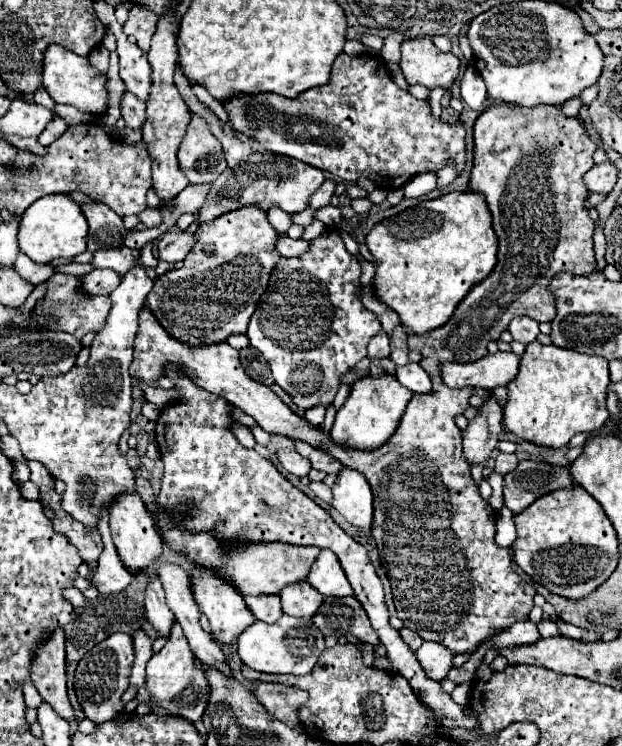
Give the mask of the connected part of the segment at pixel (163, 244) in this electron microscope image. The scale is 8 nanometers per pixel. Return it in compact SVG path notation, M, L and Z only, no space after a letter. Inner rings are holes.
M165 232L161 236L161 240L157 242L157 250L159 250L159 260L165 260L165 262L179 262L183 260L195 246L195 234L189 234L189 232Z

